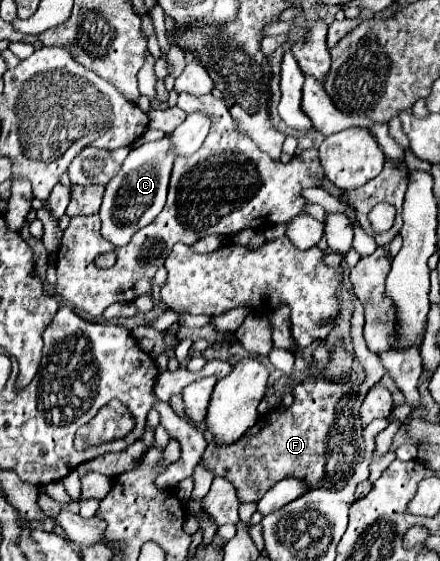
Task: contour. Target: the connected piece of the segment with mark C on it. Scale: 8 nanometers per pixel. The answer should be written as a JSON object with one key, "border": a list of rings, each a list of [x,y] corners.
{"border":[[[169,135],[159,141],[131,149],[131,153],[121,165],[121,171],[105,185],[99,217],[101,217],[101,235],[107,241],[111,241],[117,247],[129,243],[135,231],[151,223],[157,217],[157,213],[161,213],[167,197],[167,185],[169,185],[173,161],[175,161],[175,153],[169,145]]]}

